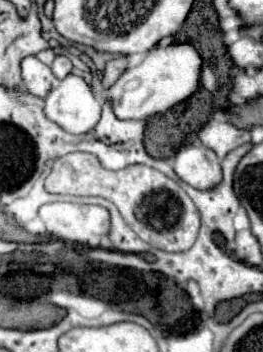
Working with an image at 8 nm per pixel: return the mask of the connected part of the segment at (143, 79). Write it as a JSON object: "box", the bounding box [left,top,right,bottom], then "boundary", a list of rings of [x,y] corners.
{"box":[99,43,203,119],"boundary":[[[191,43],[157,45],[147,53],[141,65],[125,69],[117,83],[111,89],[103,89],[99,97],[109,99],[113,103],[113,111],[119,119],[149,119],[165,115],[169,109],[183,103],[197,91],[201,67],[203,57]]]}

